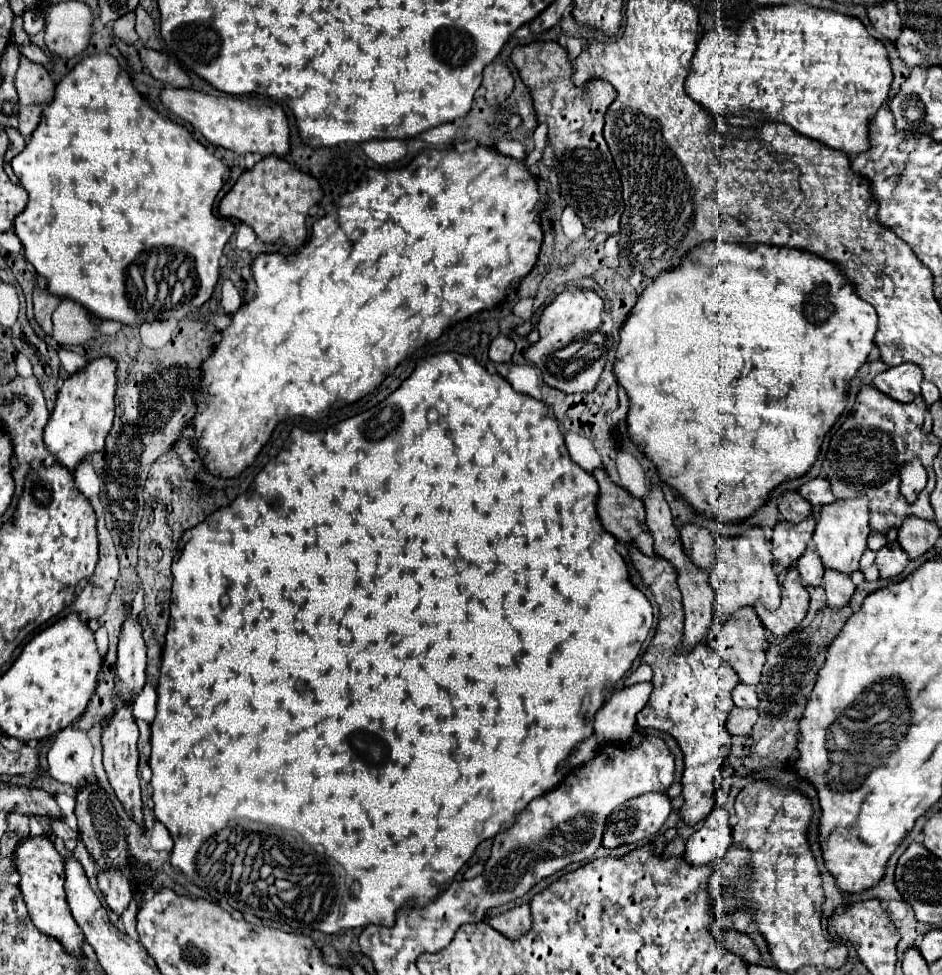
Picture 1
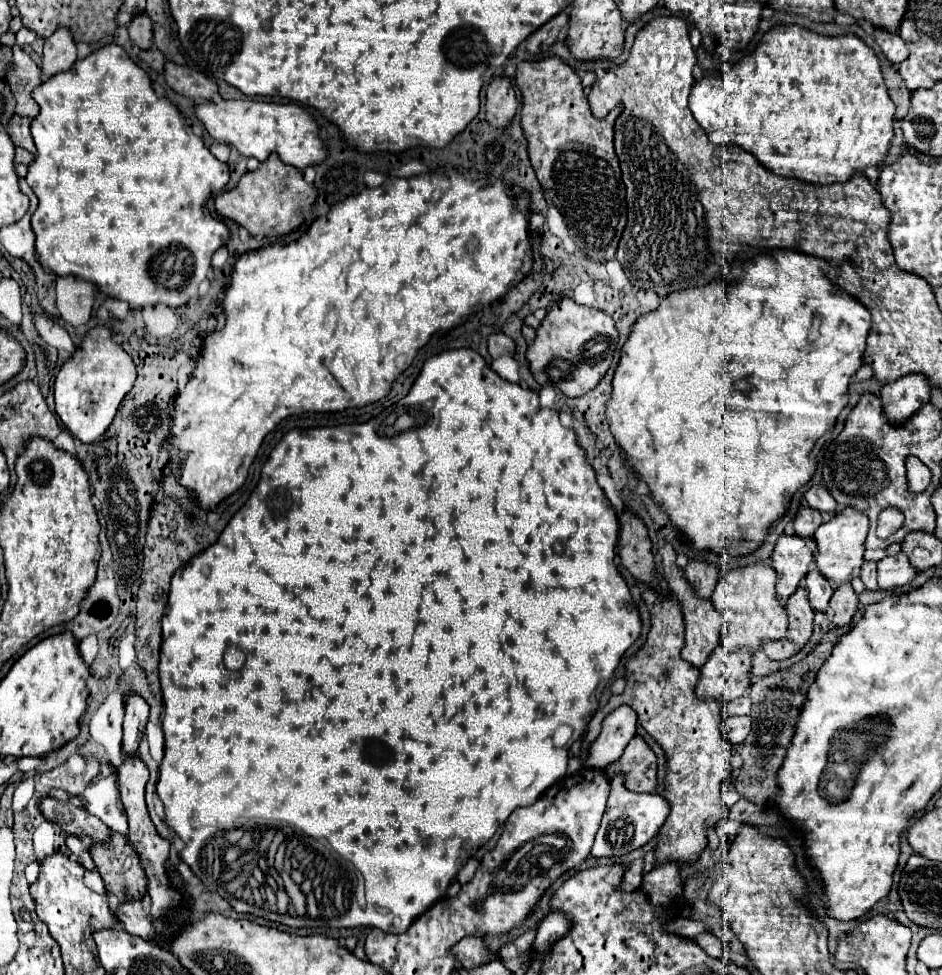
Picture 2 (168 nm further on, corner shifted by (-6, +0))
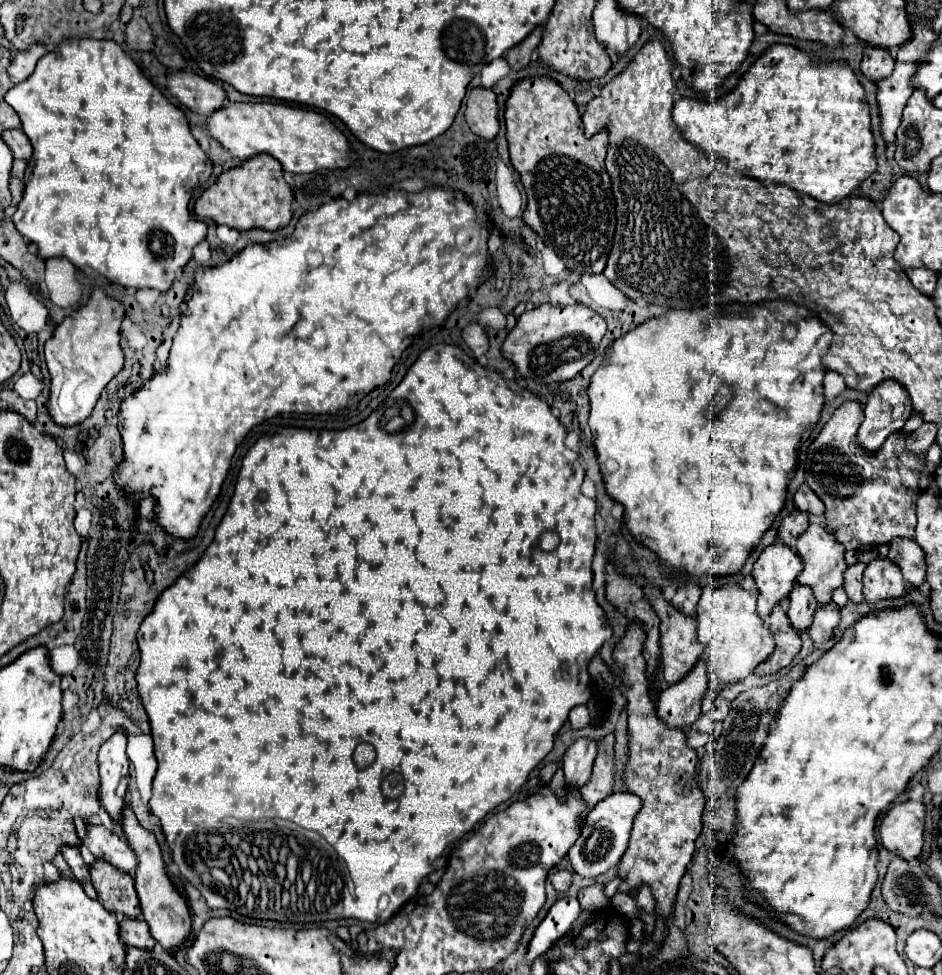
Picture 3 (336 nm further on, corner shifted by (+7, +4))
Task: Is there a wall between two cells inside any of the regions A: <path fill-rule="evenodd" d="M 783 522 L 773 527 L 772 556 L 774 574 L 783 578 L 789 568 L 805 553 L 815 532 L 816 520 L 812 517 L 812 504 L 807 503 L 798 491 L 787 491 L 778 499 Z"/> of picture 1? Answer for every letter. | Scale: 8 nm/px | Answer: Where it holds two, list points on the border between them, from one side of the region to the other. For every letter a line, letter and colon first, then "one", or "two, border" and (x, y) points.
A: two, border (811, 516), (797, 523), (783, 521)

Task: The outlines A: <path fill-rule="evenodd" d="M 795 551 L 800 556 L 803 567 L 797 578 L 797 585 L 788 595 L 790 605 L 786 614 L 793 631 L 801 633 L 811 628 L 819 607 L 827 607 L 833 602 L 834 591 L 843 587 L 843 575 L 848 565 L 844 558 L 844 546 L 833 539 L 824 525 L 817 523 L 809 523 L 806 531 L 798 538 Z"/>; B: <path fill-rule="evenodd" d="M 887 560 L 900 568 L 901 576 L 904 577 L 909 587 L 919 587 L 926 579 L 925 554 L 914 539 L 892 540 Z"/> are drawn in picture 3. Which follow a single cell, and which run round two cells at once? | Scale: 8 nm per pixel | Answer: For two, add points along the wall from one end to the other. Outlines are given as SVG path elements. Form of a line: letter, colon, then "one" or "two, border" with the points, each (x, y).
A: two, border (797, 584), (800, 583), (807, 586), (819, 606)
B: one

